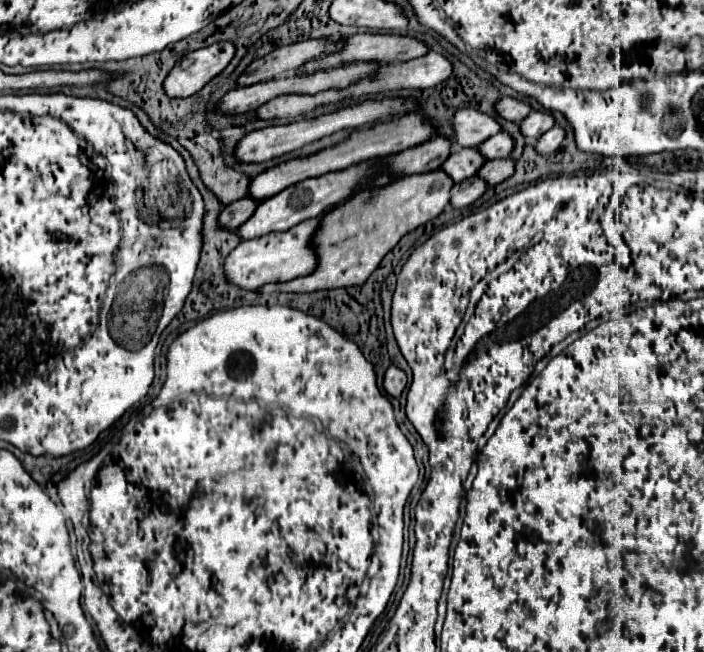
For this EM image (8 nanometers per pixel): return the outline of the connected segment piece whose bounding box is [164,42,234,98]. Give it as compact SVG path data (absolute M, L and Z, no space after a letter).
M218 42L186 54L166 76L164 92L170 98L196 94L206 82L220 74L234 56L234 44Z

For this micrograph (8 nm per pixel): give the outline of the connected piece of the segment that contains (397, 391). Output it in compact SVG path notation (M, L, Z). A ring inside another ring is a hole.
M390 366L390 368L386 370L386 374L384 374L384 390L386 390L390 396L398 398L398 396L402 394L404 386L406 386L406 372L400 370L398 366Z

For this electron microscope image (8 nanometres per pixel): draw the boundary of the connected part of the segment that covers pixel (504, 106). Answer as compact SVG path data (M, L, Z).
M510 96L498 98L498 102L496 102L494 108L496 108L498 116L502 116L502 118L506 118L510 122L522 122L522 118L526 116L526 112L530 112L528 104L520 102L520 100L514 100Z

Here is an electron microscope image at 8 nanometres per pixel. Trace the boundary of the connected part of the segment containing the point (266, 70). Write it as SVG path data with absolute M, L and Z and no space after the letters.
M320 38L320 40L298 42L298 44L276 48L274 52L266 54L264 58L254 60L244 70L244 74L236 80L236 84L238 86L252 86L258 82L274 80L274 78L282 76L282 72L296 72L310 58L314 58L314 54L318 54L318 50L322 50L322 46L328 40L332 40L332 38Z

